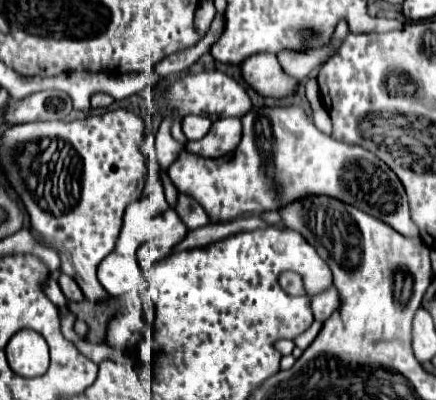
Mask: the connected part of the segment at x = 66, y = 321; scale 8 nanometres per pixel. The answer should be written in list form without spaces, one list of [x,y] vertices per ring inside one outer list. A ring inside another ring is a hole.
[[[61,309],[61,331],[69,341],[77,341],[79,337],[73,333],[73,323],[75,323],[75,315],[67,309]]]

